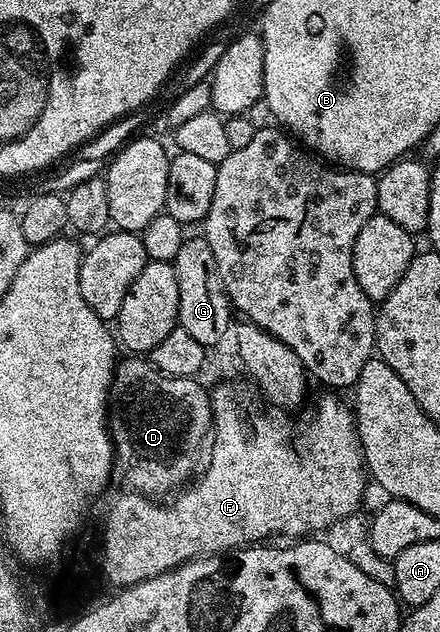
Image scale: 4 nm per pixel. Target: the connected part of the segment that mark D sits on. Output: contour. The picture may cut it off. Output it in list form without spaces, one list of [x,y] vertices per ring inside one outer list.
[[[146,358],[126,359],[130,360],[117,361],[108,397],[108,427],[116,464],[120,472],[122,468],[122,476],[133,491],[151,498],[166,498],[191,483],[199,471],[198,459],[201,456],[203,459],[208,437],[214,427],[212,396],[197,384],[197,379],[166,376],[155,370]]]

